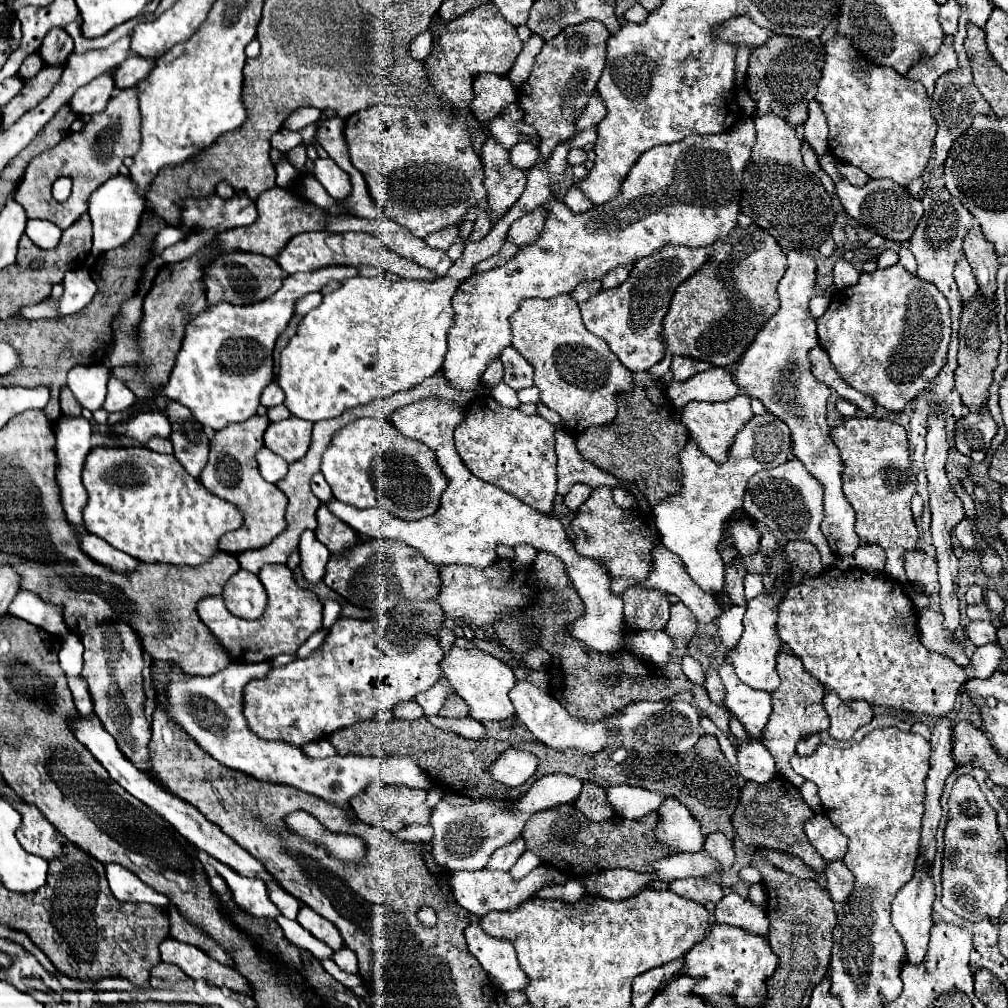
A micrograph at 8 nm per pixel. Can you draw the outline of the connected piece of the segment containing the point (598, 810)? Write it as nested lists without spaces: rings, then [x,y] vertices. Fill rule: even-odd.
[[[583,781],[583,791],[575,805],[579,805],[579,809],[591,821],[605,821],[613,815],[613,807],[607,801],[607,791],[593,781]]]

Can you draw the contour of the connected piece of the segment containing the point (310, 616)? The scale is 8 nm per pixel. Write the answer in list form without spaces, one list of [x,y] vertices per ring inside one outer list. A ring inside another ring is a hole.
[[[273,563],[273,565],[261,567],[259,579],[269,597],[267,609],[259,619],[245,621],[241,617],[231,615],[219,595],[203,599],[199,603],[199,613],[201,613],[203,623],[209,627],[215,641],[227,651],[227,655],[233,663],[271,661],[273,657],[277,657],[281,653],[295,655],[297,649],[301,647],[301,643],[313,631],[317,631],[317,627],[321,627],[321,621],[323,621],[323,617],[321,617],[323,605],[321,605],[319,597],[311,589],[299,587],[295,581],[295,573],[285,563]]]

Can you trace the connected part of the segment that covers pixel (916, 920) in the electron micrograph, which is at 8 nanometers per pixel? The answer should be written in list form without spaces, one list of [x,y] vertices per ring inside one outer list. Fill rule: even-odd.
[[[923,865],[915,871],[915,877],[897,893],[897,897],[891,903],[891,921],[905,943],[907,961],[911,961],[911,963],[921,963],[925,959],[927,943],[929,943],[929,929],[933,925],[933,921],[931,921],[931,903],[933,901],[935,901],[935,887],[933,887],[933,879],[931,879],[931,867]]]

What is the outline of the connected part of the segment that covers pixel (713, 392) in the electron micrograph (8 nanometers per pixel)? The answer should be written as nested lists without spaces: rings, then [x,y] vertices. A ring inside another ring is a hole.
[[[711,367],[685,383],[671,383],[667,387],[667,395],[675,407],[683,407],[689,401],[729,401],[739,393],[733,375],[725,367]]]

